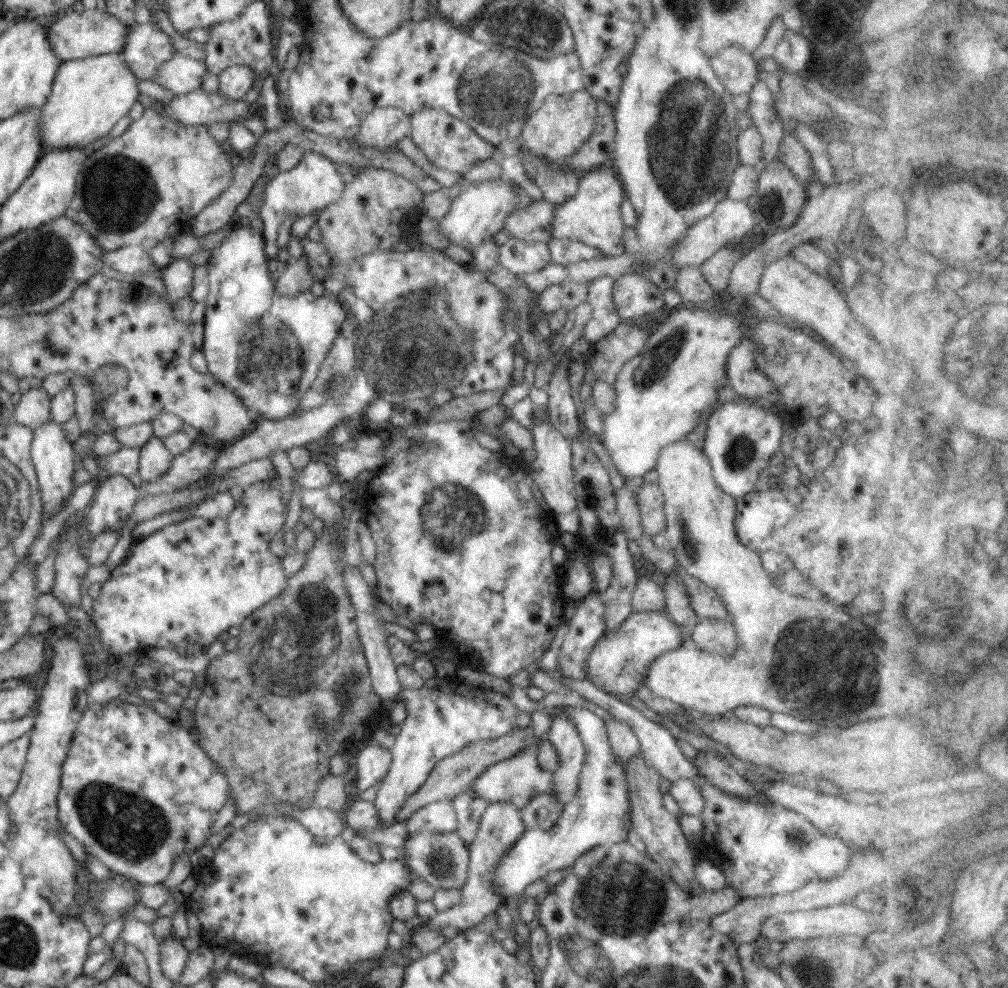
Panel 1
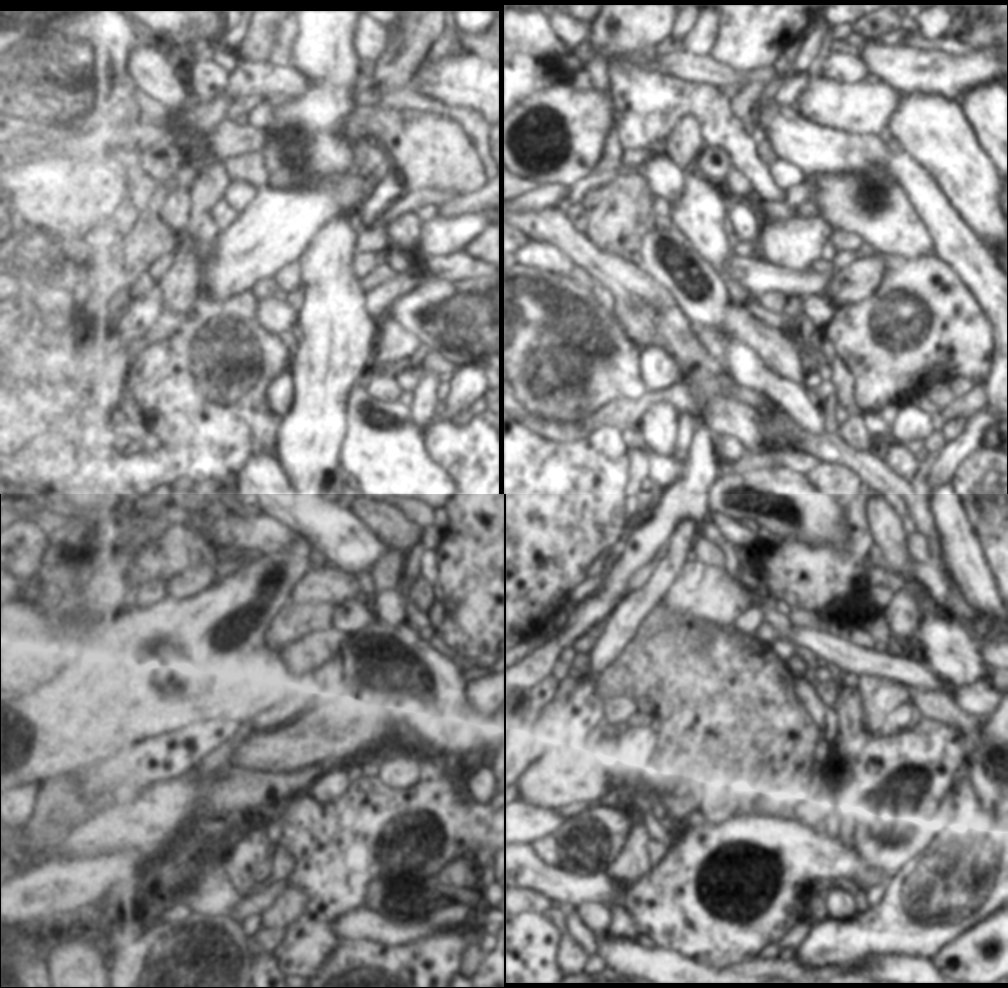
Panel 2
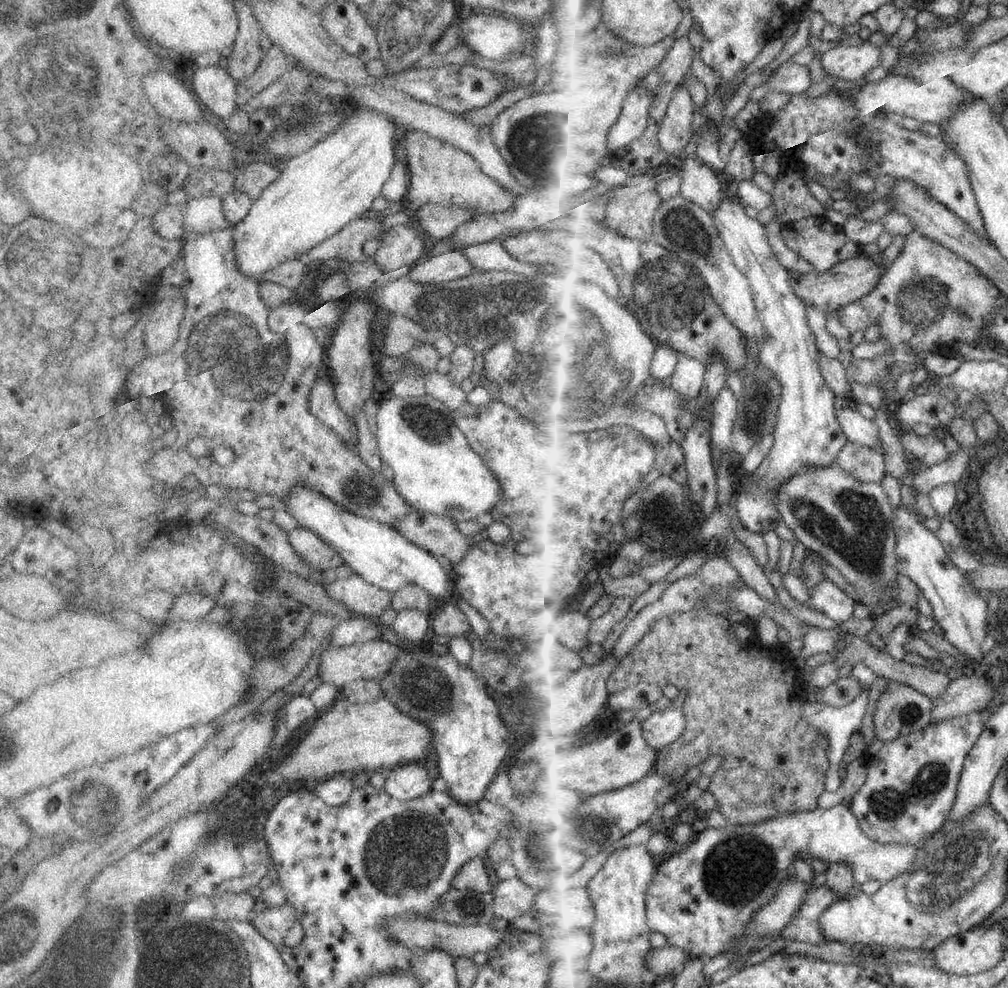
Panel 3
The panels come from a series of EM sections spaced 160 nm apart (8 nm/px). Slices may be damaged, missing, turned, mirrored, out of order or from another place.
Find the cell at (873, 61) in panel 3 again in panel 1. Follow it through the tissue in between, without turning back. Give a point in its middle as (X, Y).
(181, 75)

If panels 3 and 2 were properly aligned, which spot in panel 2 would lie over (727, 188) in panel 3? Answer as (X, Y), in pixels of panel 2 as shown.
(702, 204)

